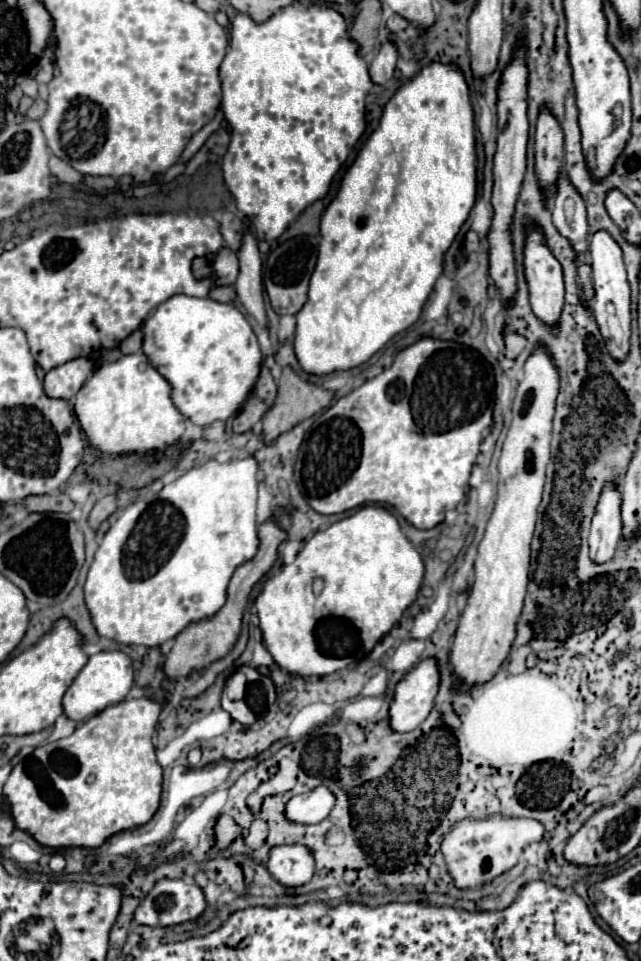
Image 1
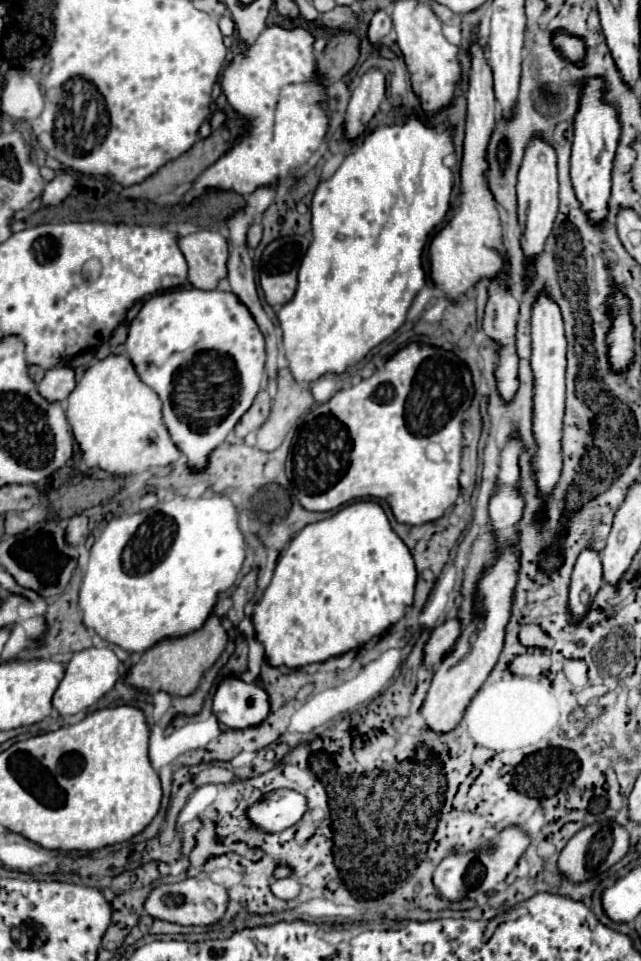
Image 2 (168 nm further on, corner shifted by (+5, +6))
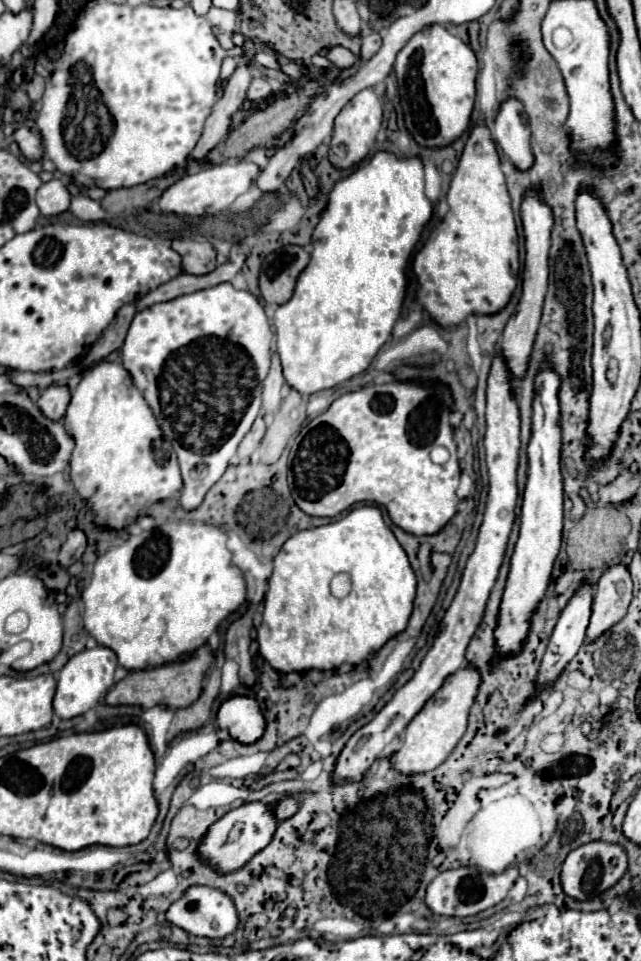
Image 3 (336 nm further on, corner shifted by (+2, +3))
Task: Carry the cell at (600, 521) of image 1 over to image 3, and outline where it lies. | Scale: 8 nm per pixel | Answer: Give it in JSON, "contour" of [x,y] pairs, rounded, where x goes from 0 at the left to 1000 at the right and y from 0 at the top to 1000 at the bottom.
{"contour":[[[910,605],[903,609],[903,613],[897,615],[897,619],[888,623],[885,632],[875,636],[875,642],[866,650],[866,657],[863,657],[860,665],[856,665],[850,684],[847,684],[844,694],[841,694],[841,704],[838,704],[838,711],[844,715],[860,713],[869,707],[869,702],[878,698],[878,694],[897,684],[903,673],[910,671],[913,661],[916,661],[916,648],[922,646],[922,627],[925,627],[925,609],[919,605]]]}

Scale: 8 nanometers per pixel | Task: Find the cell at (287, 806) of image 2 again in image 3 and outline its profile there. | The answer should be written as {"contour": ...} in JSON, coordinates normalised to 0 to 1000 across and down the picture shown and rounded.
{"contour":[[[395,834],[379,836],[376,840],[357,844],[351,850],[345,850],[339,856],[326,861],[326,867],[317,871],[310,879],[310,890],[323,894],[342,908],[357,908],[376,904],[398,888],[413,883],[423,873],[429,871],[429,865],[435,861],[429,840],[435,834]]]}

